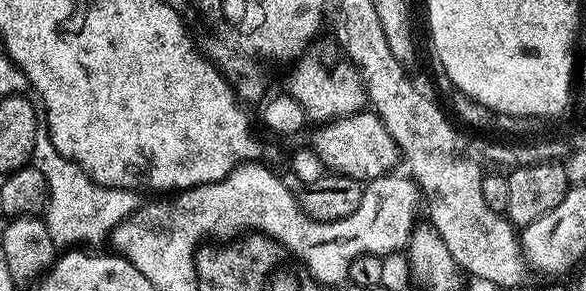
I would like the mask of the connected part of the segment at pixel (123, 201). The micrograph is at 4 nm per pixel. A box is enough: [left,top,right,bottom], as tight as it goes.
[32,128,140,248]

